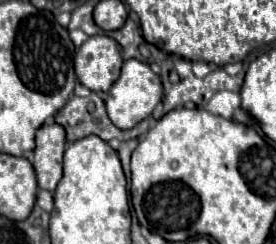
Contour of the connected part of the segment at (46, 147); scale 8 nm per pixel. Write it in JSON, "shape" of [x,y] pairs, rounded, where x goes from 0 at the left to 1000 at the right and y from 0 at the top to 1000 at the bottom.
{"shape":[[[156,508],[134,533],[127,557],[127,623],[120,623],[120,689],[134,705],[134,754],[156,779],[192,787],[221,738],[221,672],[228,672],[228,623],[236,623],[236,533],[214,508]]]}

